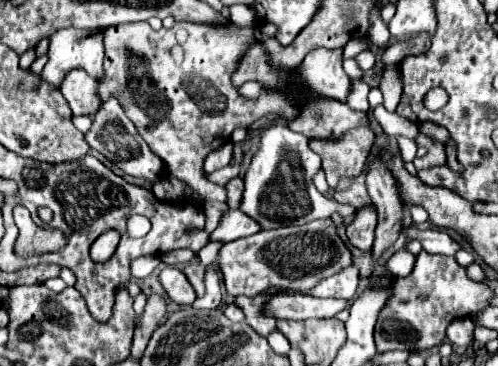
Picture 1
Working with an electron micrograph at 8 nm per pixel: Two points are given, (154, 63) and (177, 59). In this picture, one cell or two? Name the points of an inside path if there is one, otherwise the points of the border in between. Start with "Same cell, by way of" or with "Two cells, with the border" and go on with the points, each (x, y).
Same cell, by way of (178, 65)

